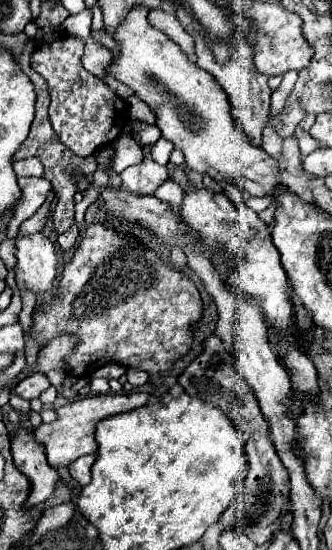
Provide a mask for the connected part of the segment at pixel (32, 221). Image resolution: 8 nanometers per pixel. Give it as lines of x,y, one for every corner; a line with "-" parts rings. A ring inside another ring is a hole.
45,202
29,220
25,220
19,228
19,234
33,234
33,232
41,232
45,222
49,216
49,202

